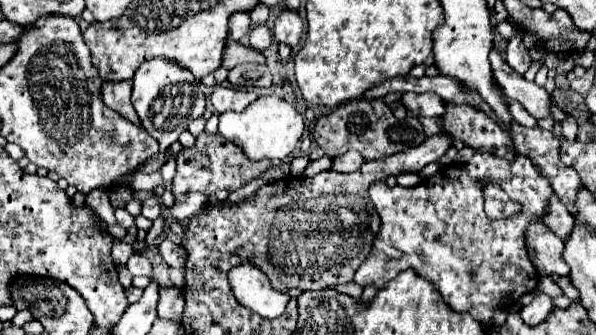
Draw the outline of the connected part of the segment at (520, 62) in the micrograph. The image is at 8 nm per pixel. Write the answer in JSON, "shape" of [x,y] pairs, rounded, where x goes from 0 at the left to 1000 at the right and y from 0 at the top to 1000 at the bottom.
{"shape":[[[872,96],[852,125],[852,143],[849,143],[849,185],[859,209],[866,209],[869,221],[879,221],[889,191],[893,191],[893,173],[886,161],[886,143],[876,131],[876,113],[872,113]]]}

